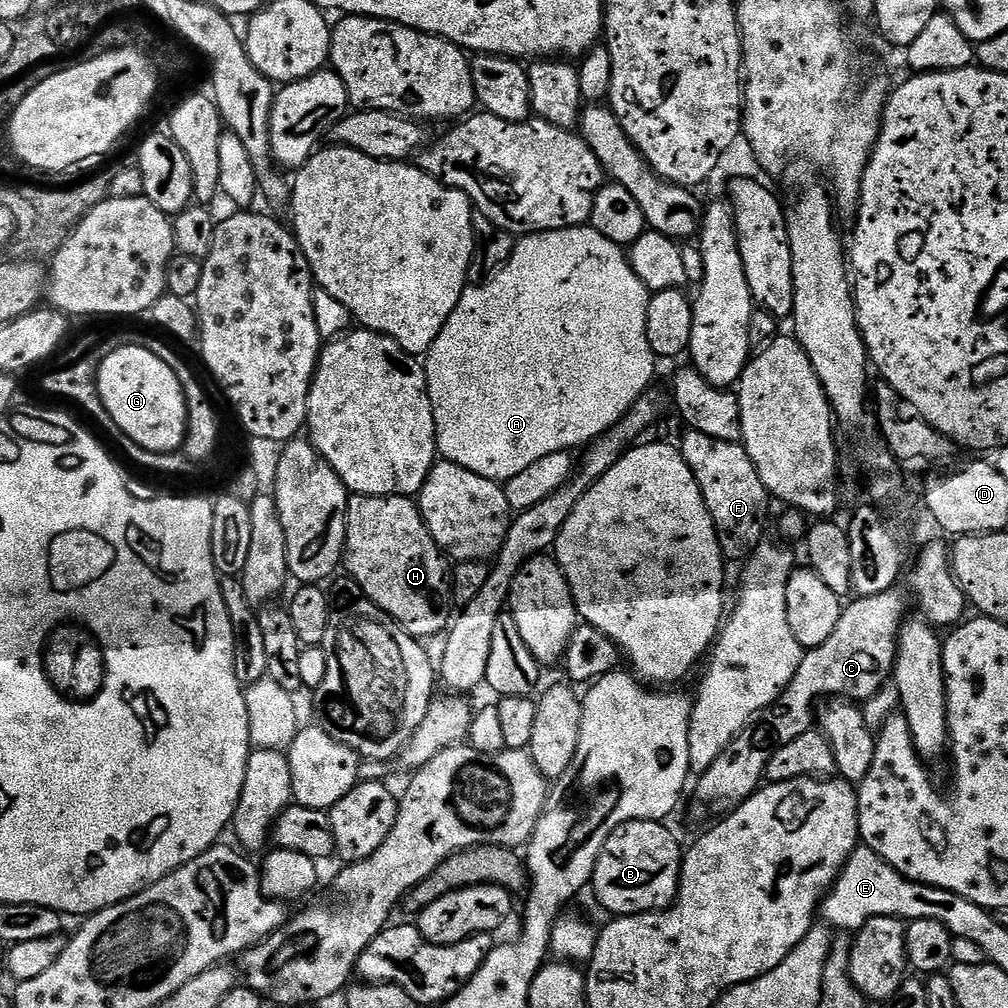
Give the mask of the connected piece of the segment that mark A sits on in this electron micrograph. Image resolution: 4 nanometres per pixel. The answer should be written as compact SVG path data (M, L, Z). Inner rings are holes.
M591 226L563 228L549 232L529 232L517 239L512 257L500 267L499 272L475 286L465 288L454 314L446 318L446 326L426 353L424 373L428 383L428 397L434 410L436 427L436 451L451 464L462 466L482 478L503 482L514 478L521 470L527 470L533 462L546 458L546 454L572 452L583 449L594 440L599 440L645 395L656 376L658 358L652 353L650 338L646 334L646 314L650 293L648 287L634 274L628 252L621 245L610 242Z

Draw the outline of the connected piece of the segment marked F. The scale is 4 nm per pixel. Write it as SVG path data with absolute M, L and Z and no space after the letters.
M691 430L685 433L678 440L678 447L702 490L702 498L706 502L706 510L710 510L725 561L747 561L752 551L766 538L764 527L768 524L770 503L766 486L762 478L758 478L758 470L743 443L726 442Z

